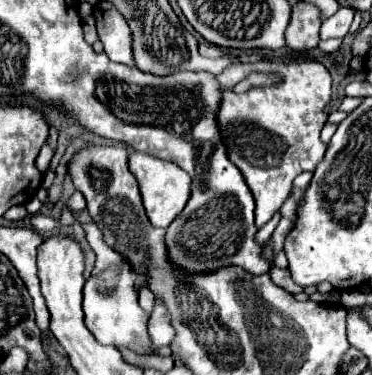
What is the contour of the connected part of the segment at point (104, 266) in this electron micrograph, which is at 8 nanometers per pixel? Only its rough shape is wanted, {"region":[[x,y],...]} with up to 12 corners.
{"region":[[83,229],[97,255],[83,287],[87,329],[103,345],[151,355],[131,265]]}

